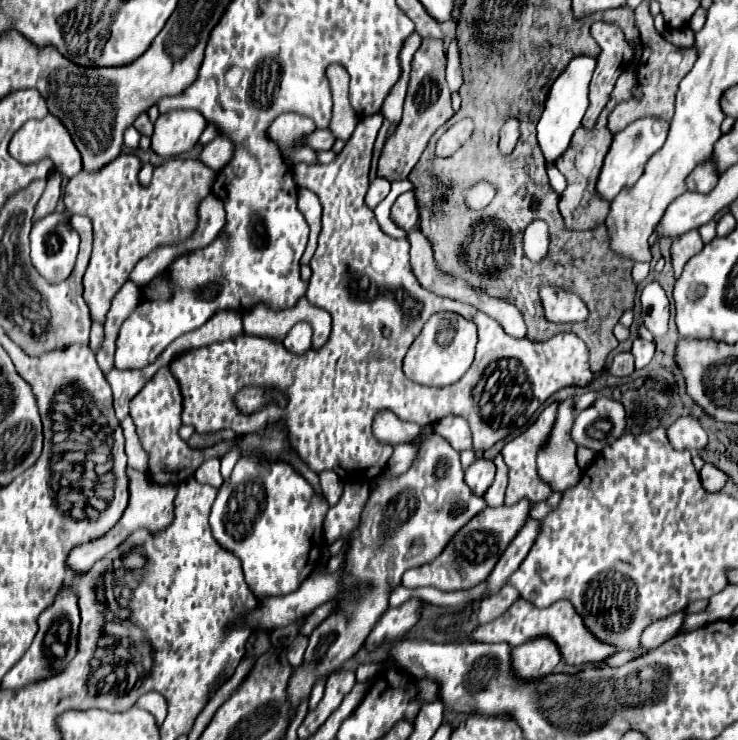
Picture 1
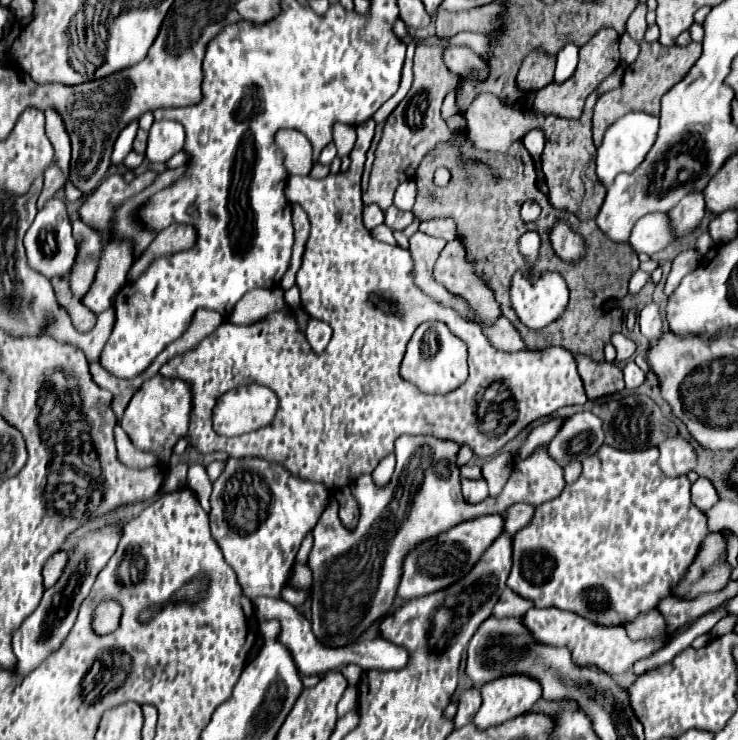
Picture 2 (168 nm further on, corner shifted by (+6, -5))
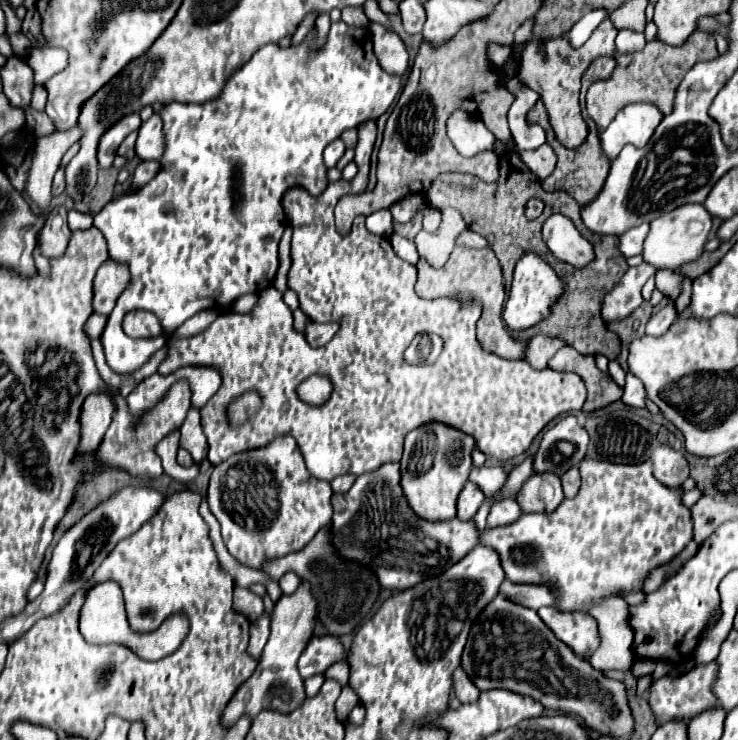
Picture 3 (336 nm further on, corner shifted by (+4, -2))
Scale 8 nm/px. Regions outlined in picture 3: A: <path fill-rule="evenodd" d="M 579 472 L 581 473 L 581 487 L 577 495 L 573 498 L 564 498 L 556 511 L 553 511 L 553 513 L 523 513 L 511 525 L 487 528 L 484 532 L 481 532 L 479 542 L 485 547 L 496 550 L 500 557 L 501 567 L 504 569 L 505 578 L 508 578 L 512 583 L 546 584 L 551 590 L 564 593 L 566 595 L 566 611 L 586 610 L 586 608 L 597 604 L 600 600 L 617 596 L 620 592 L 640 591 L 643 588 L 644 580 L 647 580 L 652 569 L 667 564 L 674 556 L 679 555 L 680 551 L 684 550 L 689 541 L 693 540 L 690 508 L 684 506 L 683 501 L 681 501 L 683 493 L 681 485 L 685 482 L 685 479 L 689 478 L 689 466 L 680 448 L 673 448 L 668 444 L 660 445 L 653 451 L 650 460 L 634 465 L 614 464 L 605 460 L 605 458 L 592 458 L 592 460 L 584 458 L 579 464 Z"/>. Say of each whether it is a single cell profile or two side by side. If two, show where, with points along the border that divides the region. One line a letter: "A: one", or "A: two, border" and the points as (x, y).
A: two, border (649, 460), (651, 463), (651, 474), (659, 482), (670, 488), (680, 488)

